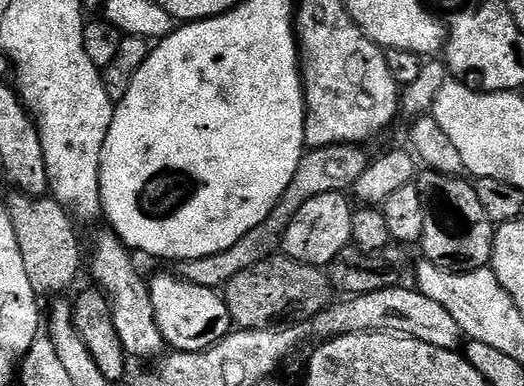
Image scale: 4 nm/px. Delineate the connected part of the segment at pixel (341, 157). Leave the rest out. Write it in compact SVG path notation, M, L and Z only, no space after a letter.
M359 144L324 146L321 149L309 148L298 163L298 171L294 171L294 179L290 179L290 187L282 191L282 199L276 204L274 211L266 215L261 225L246 231L246 235L242 235L242 239L238 239L234 247L218 251L218 255L206 255L202 259L179 262L174 269L175 276L198 287L223 290L224 286L230 283L230 279L234 279L234 275L246 271L246 267L254 267L254 263L262 263L280 249L286 227L290 227L290 219L298 215L302 203L310 203L310 199L318 195L344 193L355 186L358 175L366 171L370 160L369 154L364 154L362 150L364 149Z

